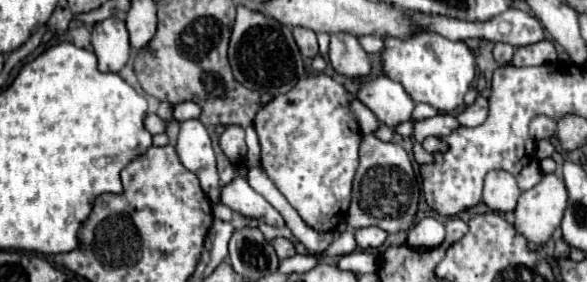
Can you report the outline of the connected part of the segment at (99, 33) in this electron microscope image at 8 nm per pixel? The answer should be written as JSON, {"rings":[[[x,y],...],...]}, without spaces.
{"rings":[[[109,17],[95,25],[93,29],[93,49],[99,59],[99,69],[103,73],[119,73],[123,65],[129,61],[131,47],[129,35],[123,19]]]}

